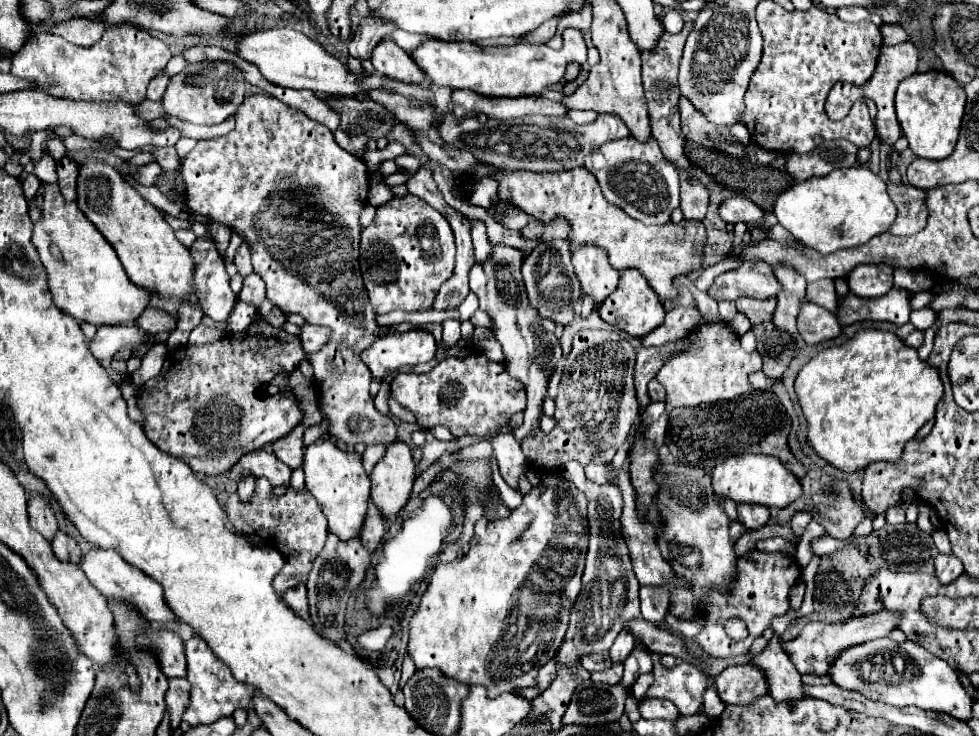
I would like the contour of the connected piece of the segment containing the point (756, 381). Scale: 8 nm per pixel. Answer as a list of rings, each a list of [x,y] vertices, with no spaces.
[[[762,371],[752,373],[749,375],[748,380],[754,389],[759,390],[770,390],[775,383],[782,383],[782,379],[774,380],[768,378]]]

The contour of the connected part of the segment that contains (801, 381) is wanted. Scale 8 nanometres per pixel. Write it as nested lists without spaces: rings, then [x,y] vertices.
[[[860,330],[840,346],[818,352],[796,376],[794,390],[804,412],[808,446],[830,466],[842,472],[856,472],[874,462],[896,462],[904,444],[934,416],[936,404],[944,394],[938,370],[918,358],[914,348],[906,348],[892,332]]]

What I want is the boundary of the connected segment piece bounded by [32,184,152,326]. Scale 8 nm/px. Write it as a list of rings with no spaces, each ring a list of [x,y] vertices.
[[[58,184],[46,186],[42,214],[42,220],[34,224],[32,244],[36,246],[48,274],[54,304],[78,322],[88,322],[94,326],[120,326],[136,322],[148,308],[152,292],[128,280],[114,248],[80,212],[76,202],[66,202],[62,198]]]

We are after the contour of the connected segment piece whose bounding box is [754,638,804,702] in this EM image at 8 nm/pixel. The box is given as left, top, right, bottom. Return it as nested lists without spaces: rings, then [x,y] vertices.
[[[772,638],[762,654],[754,656],[754,662],[764,670],[770,686],[770,696],[776,702],[802,700],[804,684],[794,664],[788,660],[778,638]]]

